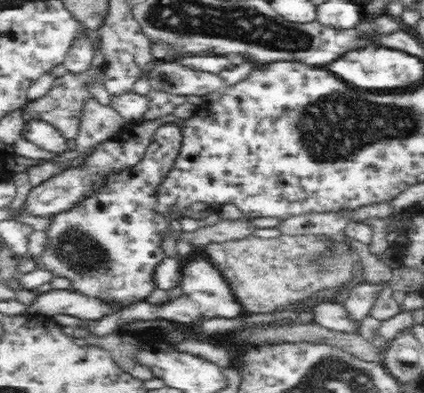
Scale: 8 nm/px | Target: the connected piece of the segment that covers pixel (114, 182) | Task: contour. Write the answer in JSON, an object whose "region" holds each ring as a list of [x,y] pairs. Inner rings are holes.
{"region":[[[169,123],[157,128],[145,156],[137,164],[118,171],[105,172],[101,184],[93,188],[93,192],[89,192],[85,199],[78,201],[69,210],[51,215],[49,228],[44,231],[46,245],[39,255],[45,270],[66,278],[70,282],[71,291],[97,299],[105,305],[113,305],[118,310],[147,302],[147,298],[157,290],[155,270],[167,258],[161,248],[164,240],[163,225],[155,224],[153,220],[157,216],[157,196],[161,184],[175,166],[181,142],[179,125]]]}

